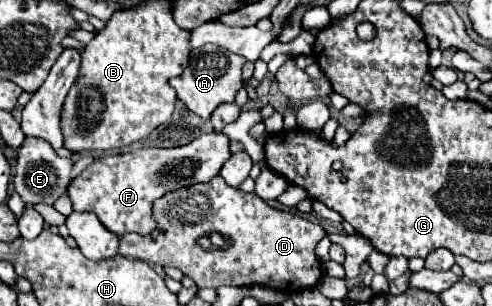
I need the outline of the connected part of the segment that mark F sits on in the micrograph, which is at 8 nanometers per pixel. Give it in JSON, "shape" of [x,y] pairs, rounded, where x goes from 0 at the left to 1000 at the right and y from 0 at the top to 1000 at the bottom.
{"shape":[[[435,431],[411,438],[386,471],[362,484],[285,484],[232,510],[203,510],[146,588],[138,634],[150,686],[191,693],[199,719],[240,771],[256,758],[305,765],[317,752],[317,719],[309,706],[313,654],[370,608],[427,595],[443,575],[447,549],[467,516],[463,471],[463,444]]]}

